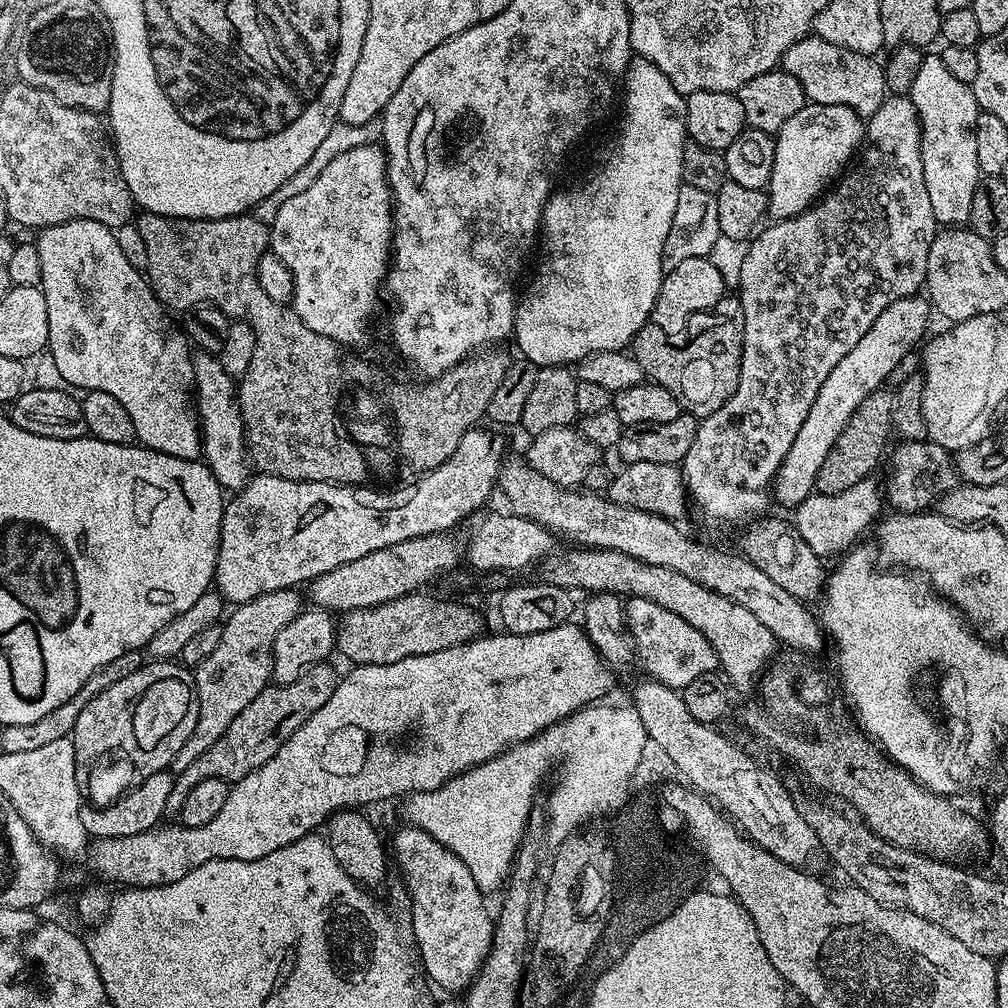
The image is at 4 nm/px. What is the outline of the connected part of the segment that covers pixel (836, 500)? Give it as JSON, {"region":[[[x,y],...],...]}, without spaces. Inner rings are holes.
{"region":[[[870,475],[840,494],[815,492],[796,505],[792,523],[810,546],[810,550],[814,550],[821,558],[829,558],[828,556],[849,551],[857,543],[856,538],[879,519],[880,510],[884,507],[882,482],[877,478],[877,475]]]}

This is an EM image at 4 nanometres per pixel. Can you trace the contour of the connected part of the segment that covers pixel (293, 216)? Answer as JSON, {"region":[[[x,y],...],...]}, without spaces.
{"region":[[[379,143],[367,144],[338,154],[302,194],[287,200],[272,219],[270,250],[286,262],[286,270],[290,270],[294,278],[294,298],[290,307],[314,334],[322,334],[340,346],[363,342],[386,284],[386,269],[392,251],[393,203],[384,149]]]}

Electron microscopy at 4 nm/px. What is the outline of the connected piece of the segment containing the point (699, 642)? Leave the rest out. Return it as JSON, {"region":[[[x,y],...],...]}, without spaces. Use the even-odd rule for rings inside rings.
{"region":[[[631,597],[626,604],[626,624],[636,640],[639,659],[644,659],[644,668],[649,677],[662,682],[667,688],[682,690],[698,674],[715,672],[718,668],[716,651],[702,639],[698,630],[690,626],[678,614],[650,602],[646,598]]]}

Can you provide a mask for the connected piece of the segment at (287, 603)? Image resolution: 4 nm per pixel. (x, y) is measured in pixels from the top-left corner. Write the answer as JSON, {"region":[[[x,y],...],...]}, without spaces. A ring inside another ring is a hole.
{"region":[[[283,588],[270,594],[262,594],[245,604],[237,604],[231,609],[232,617],[230,617],[230,612],[227,619],[223,621],[222,638],[218,638],[218,647],[212,651],[210,658],[206,658],[206,662],[202,662],[194,670],[196,693],[200,703],[198,722],[194,726],[194,734],[190,734],[190,738],[186,738],[182,750],[178,750],[178,754],[172,760],[171,771],[173,773],[186,770],[186,766],[190,766],[190,762],[194,762],[202,754],[206,754],[206,750],[210,750],[210,746],[214,746],[214,742],[218,742],[218,738],[222,738],[222,734],[226,734],[226,726],[230,726],[230,722],[234,722],[234,718],[238,718],[238,714],[242,714],[242,710],[246,710],[246,706],[250,706],[250,702],[254,702],[254,698],[258,698],[258,694],[262,694],[262,690],[269,687],[272,680],[274,638],[278,638],[278,630],[282,630],[282,626],[294,622],[296,615],[301,612],[302,604],[300,604],[298,593],[296,588]]]}

